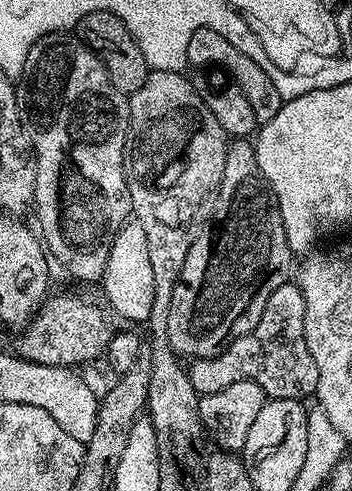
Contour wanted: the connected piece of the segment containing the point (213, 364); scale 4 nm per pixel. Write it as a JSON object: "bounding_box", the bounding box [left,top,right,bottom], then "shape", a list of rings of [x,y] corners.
{"bounding_box":[190,284,317,399],"shape":[[[298,284],[282,285],[269,295],[269,303],[265,303],[265,311],[261,311],[261,319],[249,335],[241,335],[221,353],[196,357],[190,364],[191,382],[201,395],[221,391],[229,383],[252,381],[271,399],[310,398],[317,387],[317,363],[313,363],[309,343],[305,343],[305,295]]]}

